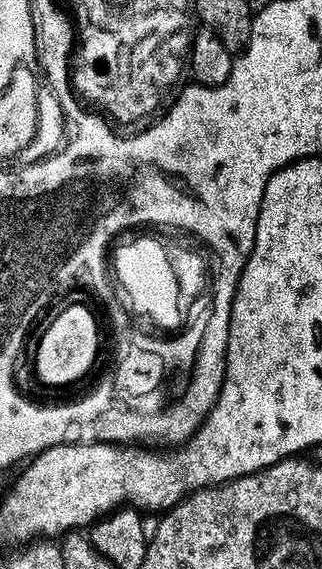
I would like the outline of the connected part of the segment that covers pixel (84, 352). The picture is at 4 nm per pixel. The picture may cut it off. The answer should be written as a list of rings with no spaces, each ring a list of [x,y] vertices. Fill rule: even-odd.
[[[65,304],[64,309],[54,316],[54,324],[46,331],[46,339],[35,350],[34,373],[48,385],[59,381],[80,383],[85,380],[88,369],[96,365],[100,357],[100,325],[96,322],[98,313],[88,305]],[[93,309],[93,310],[92,310]],[[84,377],[84,378],[83,378]]]

